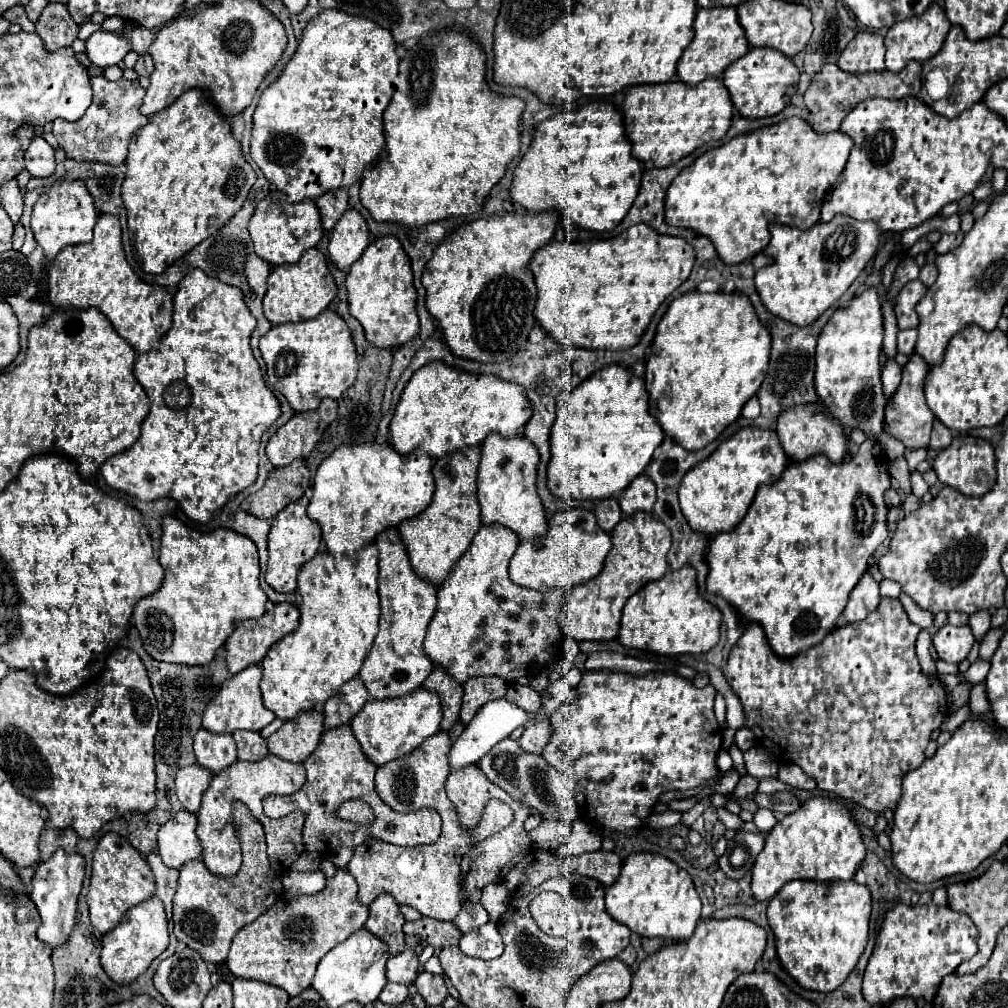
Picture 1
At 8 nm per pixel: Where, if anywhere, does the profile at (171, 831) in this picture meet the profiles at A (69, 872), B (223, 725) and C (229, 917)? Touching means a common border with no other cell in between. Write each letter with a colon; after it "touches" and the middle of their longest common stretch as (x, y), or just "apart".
A: apart
B: apart
C: touches (188, 861)

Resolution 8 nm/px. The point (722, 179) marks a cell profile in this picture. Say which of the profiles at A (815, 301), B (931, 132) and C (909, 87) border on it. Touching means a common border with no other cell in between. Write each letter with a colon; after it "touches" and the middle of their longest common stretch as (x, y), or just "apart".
A: touches (788, 226)
B: touches (840, 173)
C: touches (820, 132)

